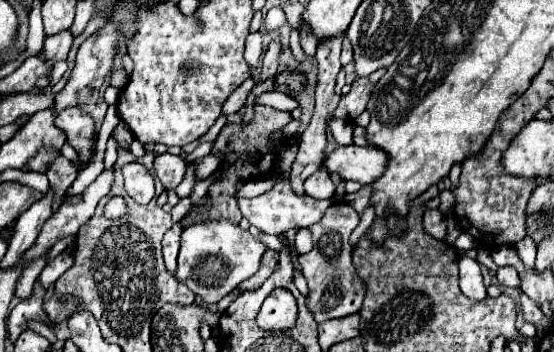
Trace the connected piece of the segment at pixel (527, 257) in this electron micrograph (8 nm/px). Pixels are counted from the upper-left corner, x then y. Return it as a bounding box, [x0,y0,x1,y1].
[516,236,537,268]

